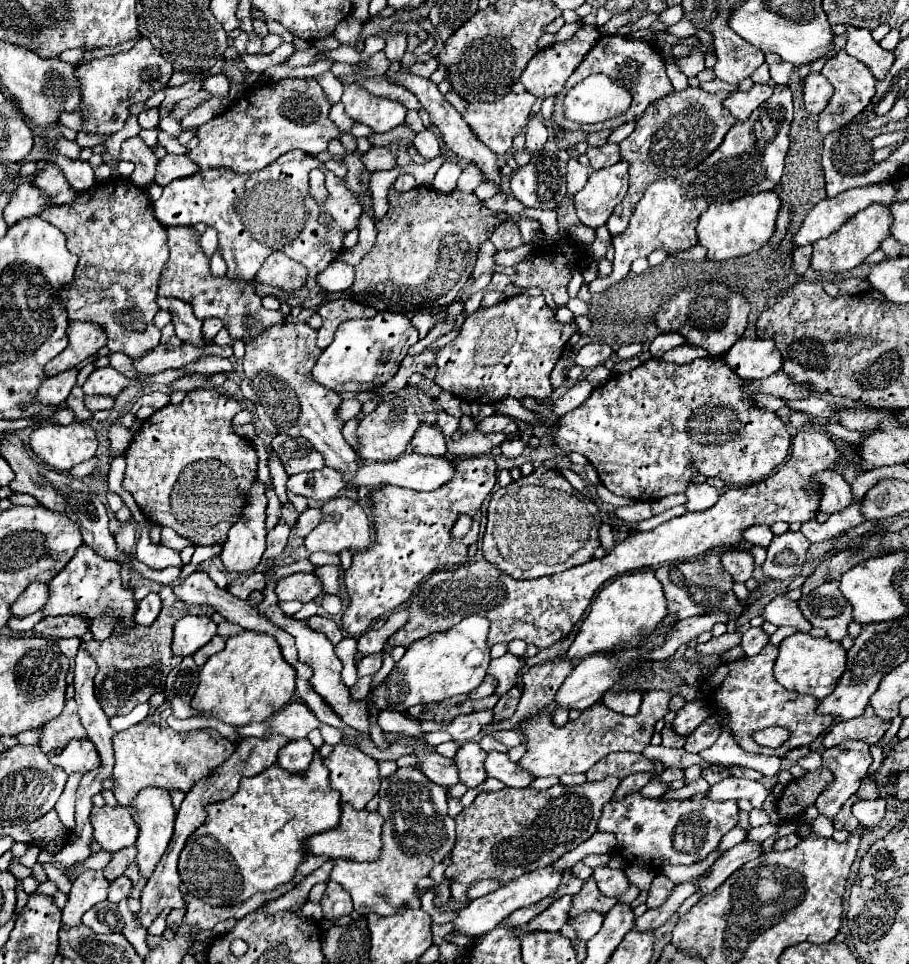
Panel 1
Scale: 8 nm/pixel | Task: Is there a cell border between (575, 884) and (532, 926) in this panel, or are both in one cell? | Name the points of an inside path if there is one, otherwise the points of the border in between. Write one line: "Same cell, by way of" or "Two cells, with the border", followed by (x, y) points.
Two cells, with the border (551, 902), (555, 902), (556, 900), (558, 900), (558, 898), (562, 898), (562, 896), (566, 895), (573, 897)

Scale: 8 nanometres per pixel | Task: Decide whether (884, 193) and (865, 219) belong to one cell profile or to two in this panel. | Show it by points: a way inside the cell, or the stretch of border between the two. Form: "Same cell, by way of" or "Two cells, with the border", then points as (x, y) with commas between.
Two cells, with the border (816, 242), (839, 230), (840, 226), (843, 226), (848, 218), (854, 216), (856, 212), (864, 210), (870, 204), (891, 205)

